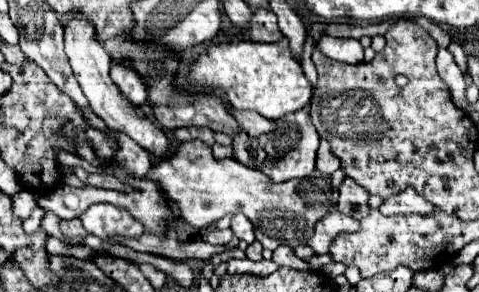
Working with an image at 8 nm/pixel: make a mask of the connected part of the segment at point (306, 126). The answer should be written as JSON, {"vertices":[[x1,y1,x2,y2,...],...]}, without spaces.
{"vertices":[[228,105,228,113,240,123,242,131,234,135,232,157,246,167,258,169,268,175,272,181,282,183,288,179,302,179,310,177,316,169,316,151,318,151,318,133,312,127,308,107,296,113,288,113,282,119,264,119,256,111,238,111]]}

